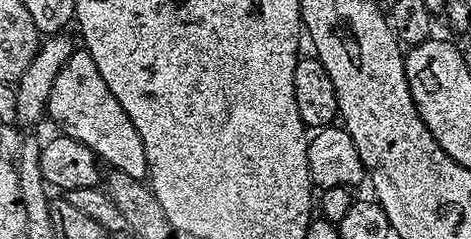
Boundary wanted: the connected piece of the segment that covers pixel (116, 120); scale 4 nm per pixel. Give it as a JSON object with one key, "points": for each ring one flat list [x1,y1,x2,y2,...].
{"points":[[74,50,67,65,59,69,59,77,55,77,55,85,51,85,47,115,53,118,60,134,87,145,87,149,95,152,102,164,114,171,127,173,127,177,144,180,148,176,147,153,143,153,139,129,131,125,131,117,123,113,123,105,115,101,115,93,107,89,107,81,103,81,89,51]]}

